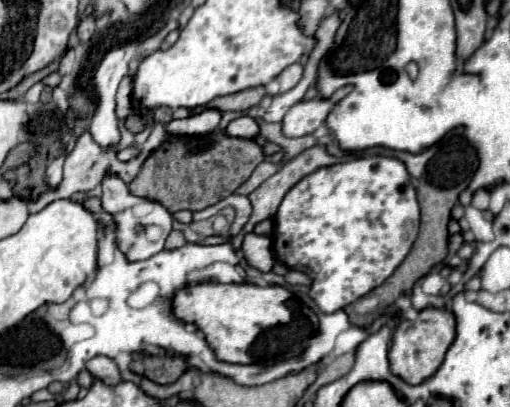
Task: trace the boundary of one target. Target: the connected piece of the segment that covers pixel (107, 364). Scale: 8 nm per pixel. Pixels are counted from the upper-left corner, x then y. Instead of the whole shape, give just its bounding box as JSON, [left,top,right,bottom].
[85,356,121,386]

